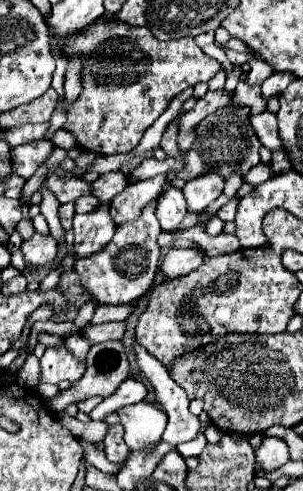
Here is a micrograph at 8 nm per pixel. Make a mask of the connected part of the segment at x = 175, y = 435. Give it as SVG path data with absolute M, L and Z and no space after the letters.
M134 339L134 343L132 343L132 351L134 351L134 355L136 355L136 363L138 363L138 369L140 369L142 379L146 379L146 381L152 385L156 403L162 405L164 411L168 413L168 427L166 427L166 431L164 431L164 441L170 443L172 447L176 447L176 445L182 443L182 441L194 439L194 435L196 435L198 429L200 429L200 421L198 421L198 417L194 417L194 415L188 411L188 403L190 403L190 401L188 401L188 397L186 397L186 391L184 391L182 387L178 387L178 385L172 381L172 377L168 375L166 367L164 367L162 363L158 363L158 359L154 359L154 355L150 355L140 343L136 343L136 339Z

